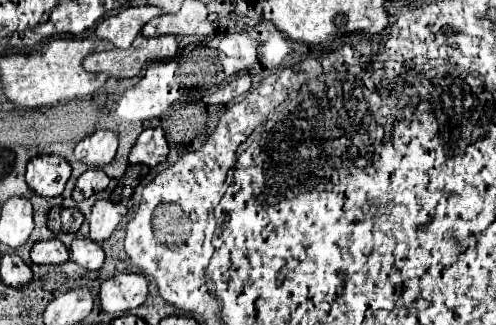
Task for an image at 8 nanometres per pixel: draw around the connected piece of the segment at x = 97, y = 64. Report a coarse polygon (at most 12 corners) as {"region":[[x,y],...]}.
{"region":[[138,35],[128,49],[90,53],[84,69],[134,77],[176,55],[176,37]]}

